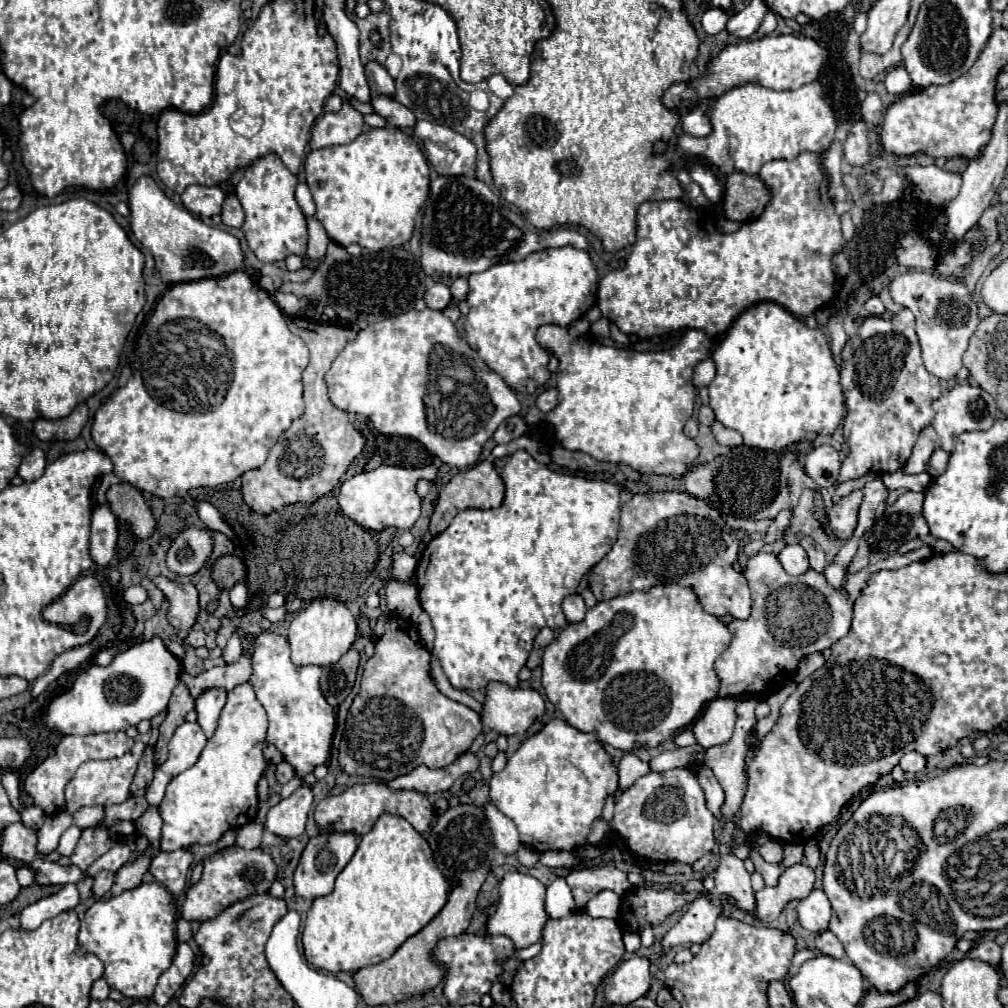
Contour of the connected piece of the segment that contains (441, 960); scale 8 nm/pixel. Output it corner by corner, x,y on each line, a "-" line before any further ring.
465,932
463,936
449,936
439,940
433,946
433,958
445,970
445,988
443,994
451,1006
465,1006
465,1004
481,1004
481,998
489,994
493,982
499,980
503,974
503,962
515,952
511,938
507,936
489,936
487,932
475,934

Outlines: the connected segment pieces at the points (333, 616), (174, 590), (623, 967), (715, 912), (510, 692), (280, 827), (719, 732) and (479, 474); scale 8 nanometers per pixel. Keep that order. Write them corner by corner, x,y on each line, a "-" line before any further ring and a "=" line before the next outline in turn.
321,598
313,600
305,610
301,610
289,626
289,644
291,644
291,660
297,666
325,666
335,664
355,642
357,638
357,624
355,616
349,608
335,600
335,598
=
163,576
155,578
155,584
163,590
165,598
169,600
169,624
175,630
183,630
189,632
197,620
197,612
199,612
199,598
197,598
197,588
189,582
189,584
175,584
173,580
167,580
=
633,956
617,966
605,986
605,1000
609,1004
631,1004
633,1000
647,994
651,986
649,960
643,956
=
697,900
681,916
681,920
663,936
661,954
669,952
673,946
705,942
715,928
715,918
719,918
719,908
705,900
=
489,682
481,712
483,732
523,734
545,712
543,698
531,688
511,688
503,682
=
299,786
289,798
277,802
269,808
265,818
265,828
279,838
295,838
305,830
307,814
313,804
313,794
309,786
=
717,696
715,700
707,702
703,712
693,724
697,744
701,744
703,748
709,748
709,746
727,742
731,738
735,718
737,718
735,706
737,706
737,700
729,696
725,698
=
489,460
479,462
479,464
475,464
473,468
455,474
455,476
441,488
439,500
437,500
437,506
435,506
435,512
433,512
433,516
431,516
429,532
431,532
433,536
437,536
439,532
443,532
443,530
451,524
453,516
455,516
457,512
465,510
465,508
481,508
481,510
485,510
485,508
497,508
497,506
501,506
503,496
505,496
505,486
503,486
503,480
501,480
499,472
495,470
495,466
493,466

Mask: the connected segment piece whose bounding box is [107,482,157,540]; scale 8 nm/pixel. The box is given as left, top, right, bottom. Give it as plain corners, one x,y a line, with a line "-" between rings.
125,482
113,484
107,492
107,504
121,522
127,522
135,530
139,540
147,540
153,534
157,522
153,518
151,506
143,500
135,486

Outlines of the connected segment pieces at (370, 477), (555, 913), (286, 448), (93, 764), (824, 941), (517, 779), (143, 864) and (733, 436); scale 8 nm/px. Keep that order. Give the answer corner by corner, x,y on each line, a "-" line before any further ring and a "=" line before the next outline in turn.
379,466
371,472
355,474
353,478
345,480
339,488
339,506
345,516
355,520
365,530
381,532
387,526
395,528
411,528
421,512
421,500
415,492
415,484
425,478
430,482
434,481
439,470
433,466
423,468
403,468
403,466
=
557,878
553,884
547,886
547,902
545,902
545,910
551,918
563,918
569,916
571,912
577,910
573,896
571,896
571,888
567,886
567,882
563,878
=
301,316
289,318
289,330
297,334
311,352
311,360
307,368
303,370
305,412
299,420
291,424
289,430
283,432
283,436
271,448
267,462
241,476
243,498
257,514
279,512
285,506
297,504
297,502
311,504
323,494
331,492
339,484
339,478
345,474
349,464
361,454
365,444
363,436
347,420
347,412
337,410
331,404
327,396
327,386
323,380
325,372
331,368
337,354
351,340
355,340
357,332
351,328
313,322
=
135,742
135,746
125,752
119,758
109,758
109,760
89,760
85,764
79,766
79,770
75,772
73,780
67,784
65,788
65,798
67,798
67,810
75,812
75,808
79,806
91,806
91,804
119,804
125,802
129,798
129,784
135,776
137,764
143,756
145,744
143,742
=
825,930
825,932
817,934
817,940
815,940
815,942
817,942
817,948
819,948
823,954
833,956
833,958
845,958
845,950
843,950
841,942
837,940
837,936
835,936
833,932
=
553,718
539,732
531,734
507,760
503,772
493,774
489,788
493,804
515,822
521,844
531,846
535,852
547,850
573,850
587,840
593,820
601,818
605,798
617,792
617,766
611,754
597,740
593,732
581,732
565,720
=
145,854
145,856
141,856
139,860
135,860
133,864
119,868
119,870
115,872
115,882
113,882
111,890
109,890
109,896
119,896
119,894
125,892
125,890
137,888
137,886
141,884
141,880
143,880
143,874
145,874
147,868
149,868
149,860
151,860
151,856
=
713,422
711,430
713,430
713,434
715,434
719,444
725,444
725,446
739,446
739,444
743,444
741,434
737,430
731,430
731,428
723,426
721,422

